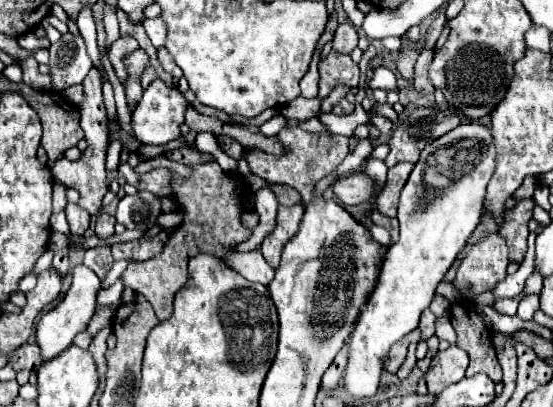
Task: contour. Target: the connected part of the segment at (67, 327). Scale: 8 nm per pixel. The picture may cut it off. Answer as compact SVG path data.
M76 266L74 274L72 274L72 286L70 286L68 294L64 296L64 300L54 310L46 312L36 324L36 344L40 348L42 362L48 362L48 360L60 356L66 348L72 346L74 336L86 330L88 320L92 318L92 314L96 310L98 288L100 288L100 278L90 268Z

